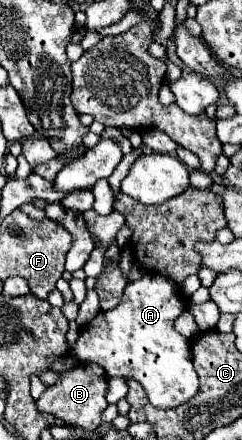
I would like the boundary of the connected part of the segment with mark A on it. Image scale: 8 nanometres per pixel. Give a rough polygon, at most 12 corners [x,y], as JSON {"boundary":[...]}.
{"boundary":[[129,282],[79,334],[79,362],[135,378],[155,408],[199,392],[183,296]]}

